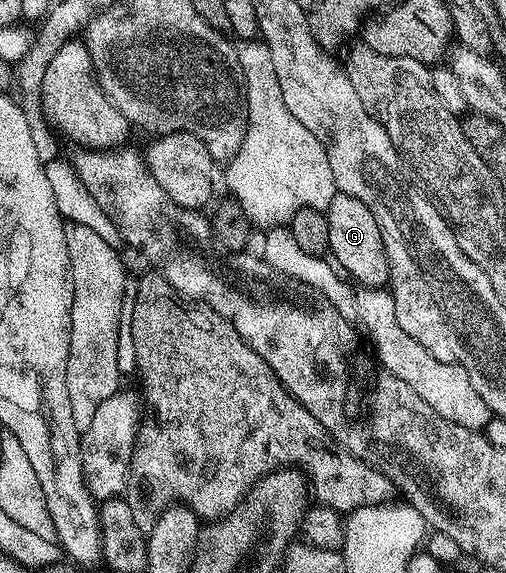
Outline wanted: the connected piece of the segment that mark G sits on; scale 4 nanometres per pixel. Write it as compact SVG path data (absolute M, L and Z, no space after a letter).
M335 193L332 204L324 212L328 220L329 253L355 278L362 288L382 288L390 281L390 261L380 236L380 224L376 216L363 202L350 194Z

